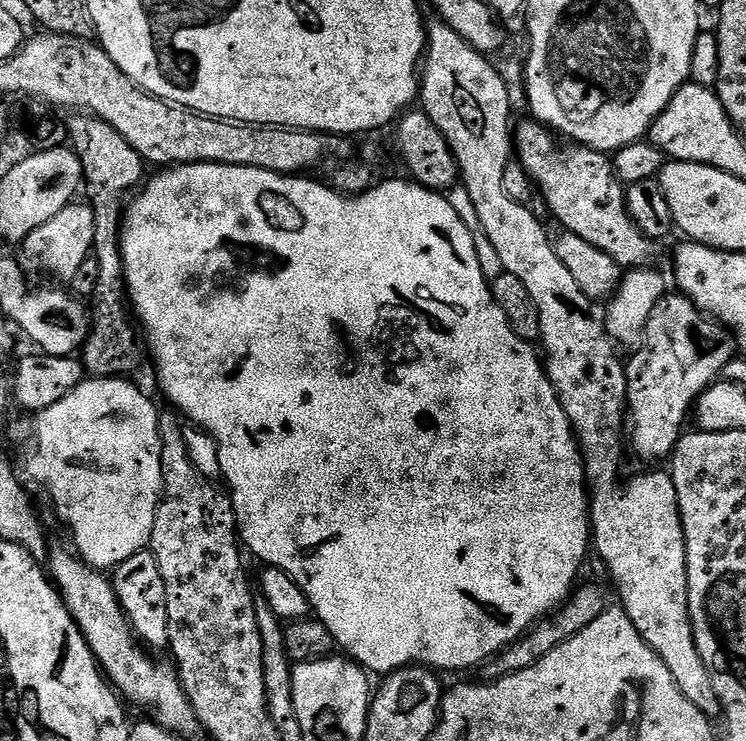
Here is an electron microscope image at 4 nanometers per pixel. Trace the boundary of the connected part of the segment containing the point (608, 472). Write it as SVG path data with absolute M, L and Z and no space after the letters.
M436 22L436 25L427 29L428 42L424 50L424 59L422 61L422 71L418 76L418 100L422 105L422 110L430 118L430 122L434 122L434 126L438 126L438 130L446 138L446 142L450 146L450 150L456 159L456 167L458 169L458 180L464 186L466 193L470 194L470 199L474 202L475 213L478 214L478 219L481 222L482 230L489 238L491 245L494 246L495 253L498 254L499 261L503 271L514 274L514 278L526 285L526 290L530 294L530 298L534 298L534 306L538 306L538 318L540 319L540 338L539 343L544 344L544 352L542 356L543 363L546 365L546 371L550 382L556 391L556 397L562 402L562 410L566 410L566 414L572 423L572 433L576 436L576 443L580 445L580 455L584 458L584 479L587 487L590 489L590 540L594 545L594 552L597 552L602 559L608 563L608 572L612 575L612 580L616 583L620 590L619 603L626 610L626 614L630 618L630 622L634 622L634 626L638 630L638 634L642 634L642 638L651 648L657 652L662 658L662 662L666 662L666 670L670 670L670 674L674 674L674 682L678 686L678 690L682 690L682 694L686 694L686 698L690 698L690 702L694 702L694 706L698 706L698 710L709 714L719 713L721 711L720 701L716 698L716 684L714 683L713 673L702 662L702 658L696 649L694 642L694 630L692 629L692 619L690 618L690 606L688 605L688 567L686 566L686 542L684 541L684 527L682 526L682 518L680 517L680 507L678 506L678 498L674 490L674 482L671 475L667 471L664 472L644 472L641 476L632 476L629 480L624 480L619 484L616 481L616 460L620 460L624 456L624 448L626 452L626 417L628 411L628 373L626 371L625 361L620 360L620 356L616 353L618 349L617 341L613 340L608 335L608 326L603 315L596 313L597 306L594 300L582 292L581 286L574 282L573 275L569 270L566 270L566 265L558 258L556 253L556 245L549 238L546 229L540 225L540 220L531 211L529 205L519 204L510 198L510 194L506 194L506 166L509 160L514 156L514 136L510 131L512 120L512 96L508 93L508 84L500 77L500 72L491 64L489 57L483 52L479 52L474 46L468 44L465 38L459 37L458 34L443 22Z

